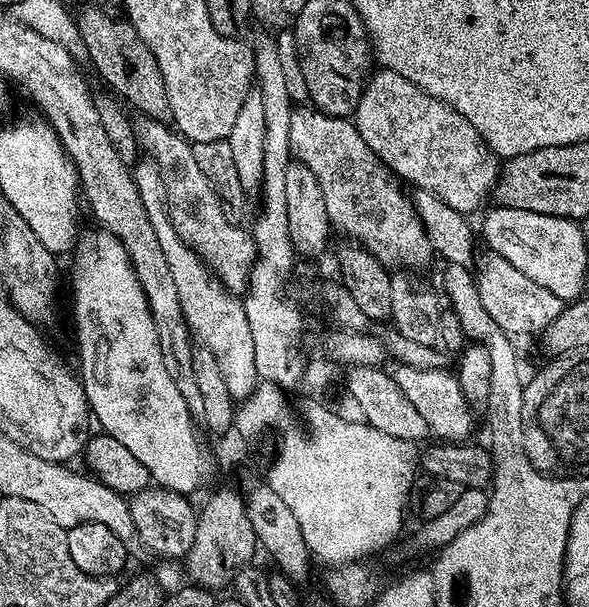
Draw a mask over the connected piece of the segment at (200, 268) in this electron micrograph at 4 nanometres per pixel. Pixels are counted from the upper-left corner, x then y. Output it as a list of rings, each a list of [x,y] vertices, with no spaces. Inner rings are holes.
[[[144,157],[141,160],[140,164],[137,162],[131,168],[134,185],[138,189],[138,197],[142,197],[146,217],[150,217],[150,225],[154,225],[154,237],[158,237],[158,245],[162,245],[166,265],[170,265],[170,274],[174,277],[174,286],[178,288],[178,301],[182,301],[182,313],[188,330],[203,350],[214,353],[222,381],[226,381],[226,389],[230,389],[233,400],[243,401],[257,390],[258,384],[254,339],[250,337],[250,321],[246,321],[244,300],[221,283],[200,252],[195,251],[174,229],[172,216],[168,214],[168,198],[162,185],[162,175],[151,159]]]

